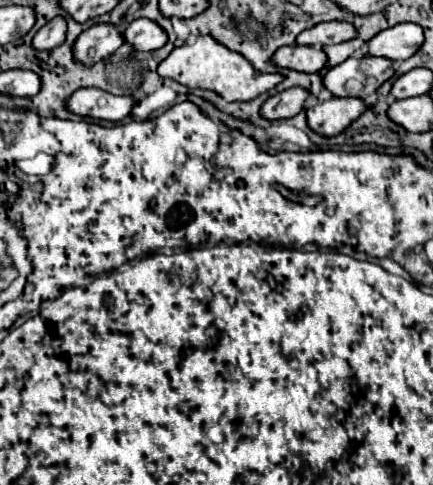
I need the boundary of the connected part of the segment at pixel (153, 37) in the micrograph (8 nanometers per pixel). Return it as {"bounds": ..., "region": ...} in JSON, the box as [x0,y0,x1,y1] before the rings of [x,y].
{"bounds":[124,19,168,51],"region":[[[136,19],[124,29],[124,39],[138,51],[156,51],[168,43],[168,33],[152,19]]]}

